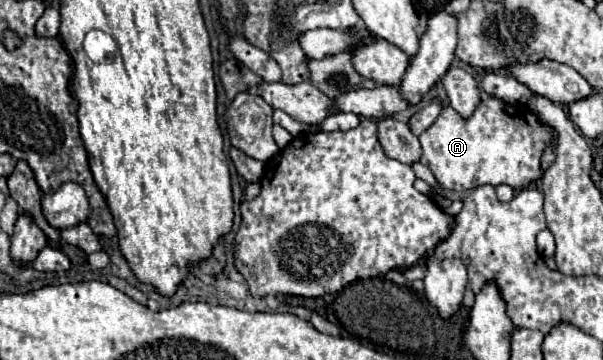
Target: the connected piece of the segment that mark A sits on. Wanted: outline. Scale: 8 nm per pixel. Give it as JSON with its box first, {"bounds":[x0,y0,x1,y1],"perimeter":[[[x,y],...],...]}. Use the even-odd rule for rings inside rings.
{"bounds":[419,96,551,192],"perimeter":[[[491,96],[477,106],[471,118],[461,118],[451,106],[445,106],[439,118],[435,120],[435,124],[429,126],[429,130],[419,136],[419,142],[423,148],[419,162],[425,164],[433,172],[437,182],[447,190],[465,192],[483,184],[491,184],[491,186],[509,184],[511,188],[521,190],[543,176],[539,158],[543,150],[551,144],[551,130],[547,126],[541,126],[535,114],[527,106],[511,106]]]}

